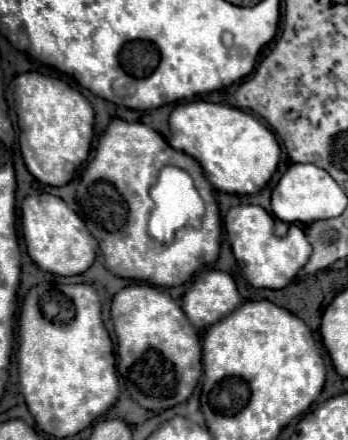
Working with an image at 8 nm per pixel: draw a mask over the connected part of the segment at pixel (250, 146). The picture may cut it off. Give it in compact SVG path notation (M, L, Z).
M187 102L175 106L169 116L169 144L193 156L205 172L205 178L221 192L257 194L273 176L279 162L279 142L275 134L251 114L213 102Z

